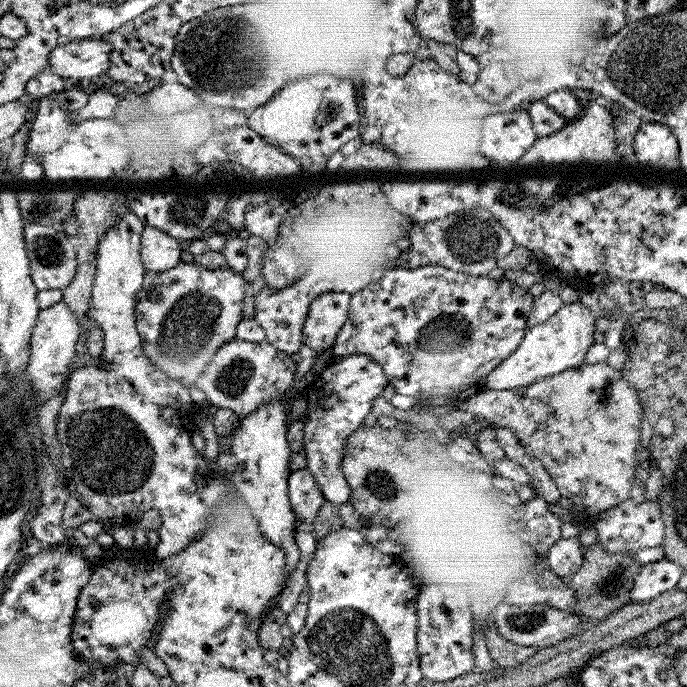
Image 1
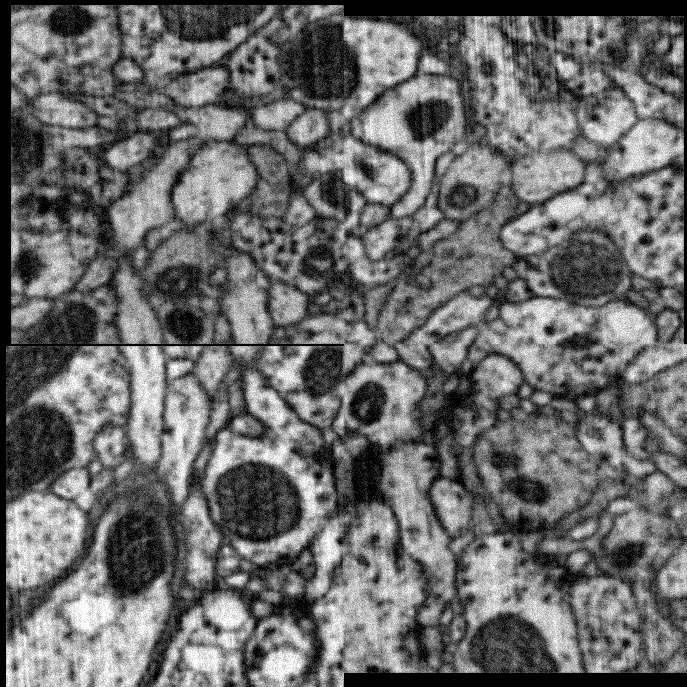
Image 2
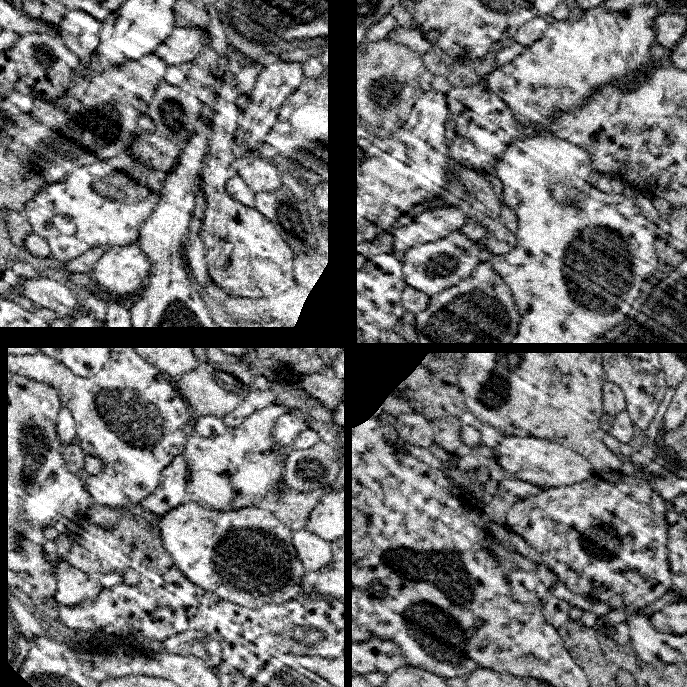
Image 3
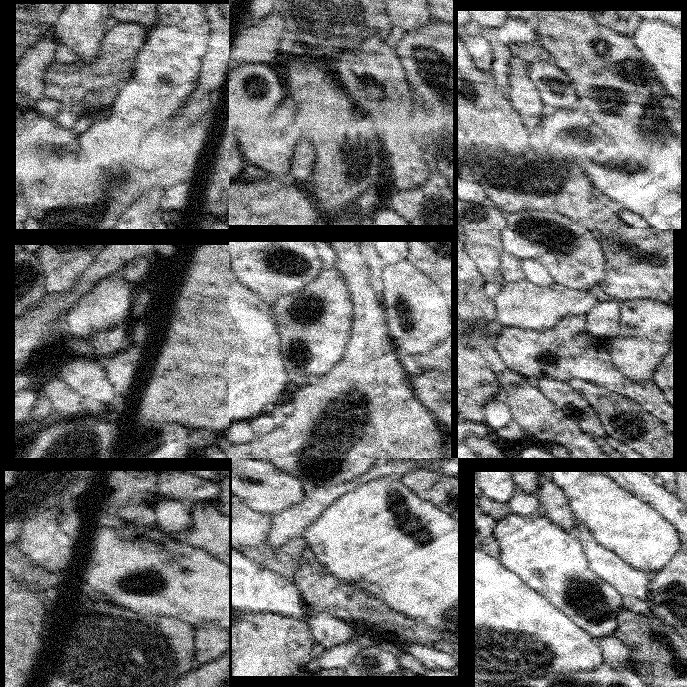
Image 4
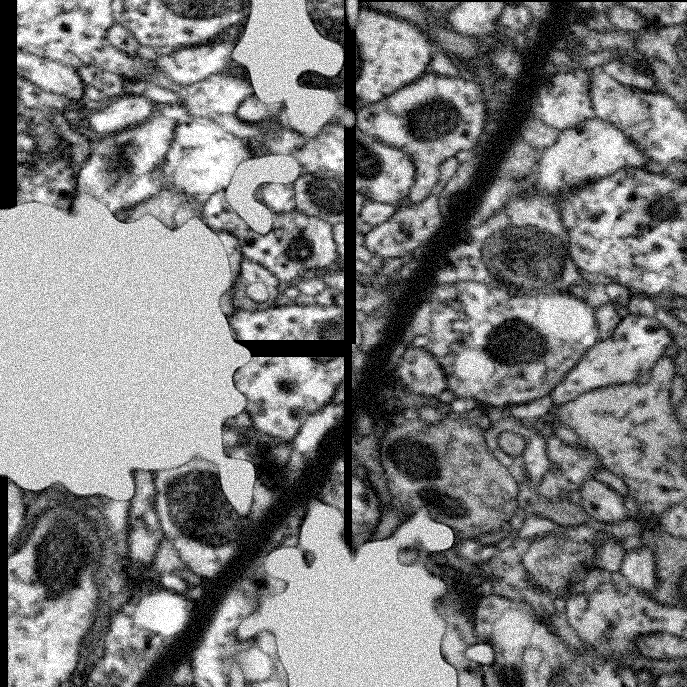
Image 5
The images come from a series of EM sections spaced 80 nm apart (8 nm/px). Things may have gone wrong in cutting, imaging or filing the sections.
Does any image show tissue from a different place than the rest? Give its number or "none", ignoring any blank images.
4

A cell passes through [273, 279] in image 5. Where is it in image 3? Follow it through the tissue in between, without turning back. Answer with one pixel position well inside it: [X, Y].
[79, 30]

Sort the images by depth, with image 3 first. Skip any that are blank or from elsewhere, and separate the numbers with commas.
3, 1, 2, 5

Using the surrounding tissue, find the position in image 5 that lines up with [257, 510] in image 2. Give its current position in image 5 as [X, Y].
[206, 518]

